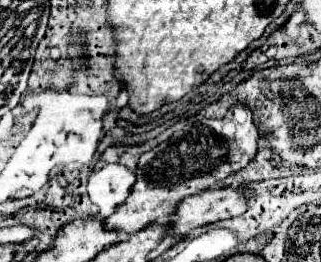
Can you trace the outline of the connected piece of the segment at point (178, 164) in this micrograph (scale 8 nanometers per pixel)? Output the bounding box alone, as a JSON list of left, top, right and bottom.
[104,105,258,233]

